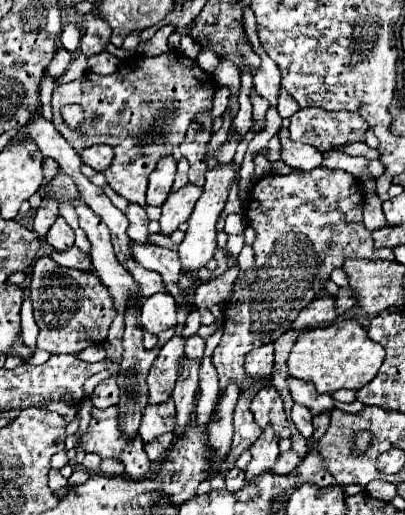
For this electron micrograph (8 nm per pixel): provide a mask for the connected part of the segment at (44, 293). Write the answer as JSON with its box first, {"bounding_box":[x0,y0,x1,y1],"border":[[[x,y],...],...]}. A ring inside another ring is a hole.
{"bounding_box":[30,257,116,355],"border":[[[50,257],[36,259],[32,269],[30,297],[34,303],[34,319],[40,327],[36,347],[48,351],[50,355],[78,353],[92,343],[104,341],[108,335],[108,327],[116,317],[114,301],[108,293],[108,287],[104,289],[94,273],[60,267]]]}

